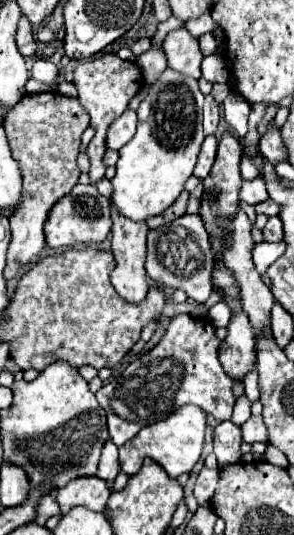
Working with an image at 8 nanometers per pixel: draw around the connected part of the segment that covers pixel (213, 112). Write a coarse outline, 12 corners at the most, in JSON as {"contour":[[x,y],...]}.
{"contour":[[208,94],[204,98],[204,134],[216,134],[220,108]]}

